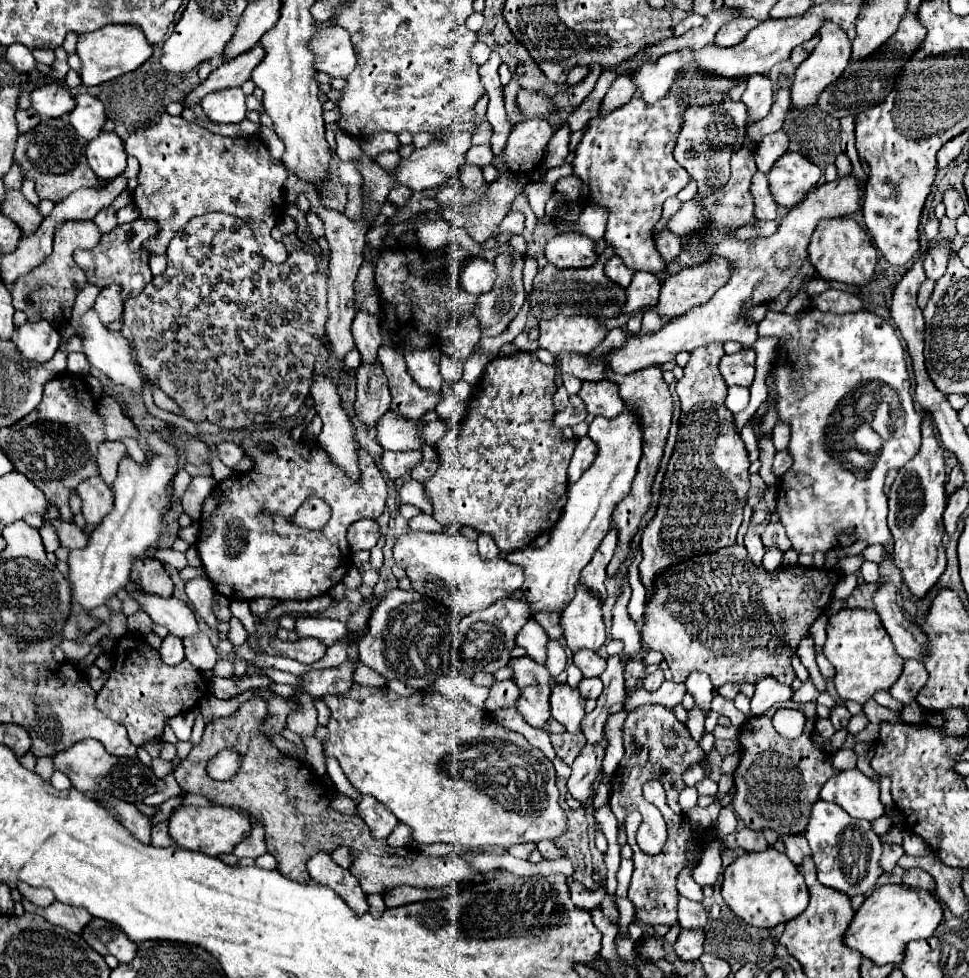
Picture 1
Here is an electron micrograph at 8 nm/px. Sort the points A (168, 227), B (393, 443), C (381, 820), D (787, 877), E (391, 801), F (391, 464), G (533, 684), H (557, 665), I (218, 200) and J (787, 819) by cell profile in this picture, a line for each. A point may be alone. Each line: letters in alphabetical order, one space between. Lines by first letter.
A I
B
C
D
E
F
G
H
J

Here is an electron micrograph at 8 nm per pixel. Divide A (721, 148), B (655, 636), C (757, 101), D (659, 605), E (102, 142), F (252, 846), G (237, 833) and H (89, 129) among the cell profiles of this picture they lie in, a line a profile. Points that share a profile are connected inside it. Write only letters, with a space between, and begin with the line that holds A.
A
B D
C
E
F
G
H

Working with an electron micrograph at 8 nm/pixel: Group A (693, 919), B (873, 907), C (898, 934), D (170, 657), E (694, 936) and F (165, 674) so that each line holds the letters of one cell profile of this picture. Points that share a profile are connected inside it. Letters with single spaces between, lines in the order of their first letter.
A
B C
D
E
F

